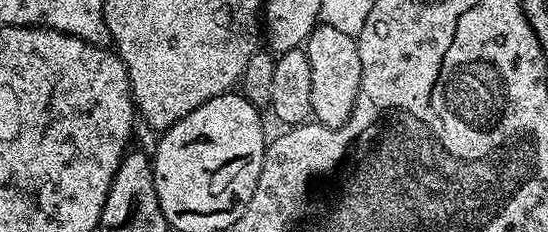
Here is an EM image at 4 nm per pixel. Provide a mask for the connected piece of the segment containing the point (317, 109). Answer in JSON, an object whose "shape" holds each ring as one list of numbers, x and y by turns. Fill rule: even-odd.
{"shape":[[321,23,307,39,306,51,310,62,310,102,315,123,341,128,354,110,362,82,362,62,358,58,356,37]]}

